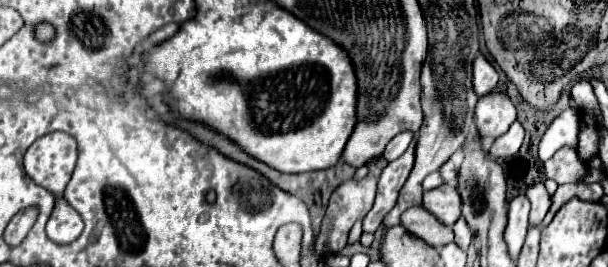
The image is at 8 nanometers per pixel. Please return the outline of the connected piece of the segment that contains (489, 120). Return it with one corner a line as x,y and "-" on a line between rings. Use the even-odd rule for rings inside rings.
490,93
476,103
476,127
482,139
496,139
510,129
516,121
516,109
512,101
502,93

